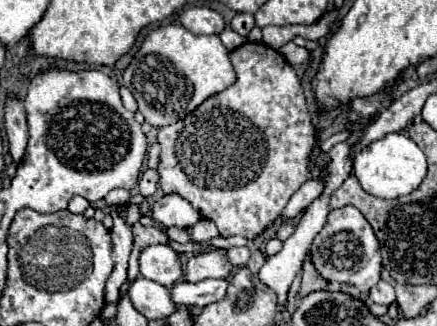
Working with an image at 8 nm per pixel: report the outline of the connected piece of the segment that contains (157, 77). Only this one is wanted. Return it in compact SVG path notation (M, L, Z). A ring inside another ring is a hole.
M162 25L152 29L142 47L124 69L124 85L138 101L138 111L152 127L166 127L192 113L210 95L234 83L234 67L218 35L194 35L182 25Z

